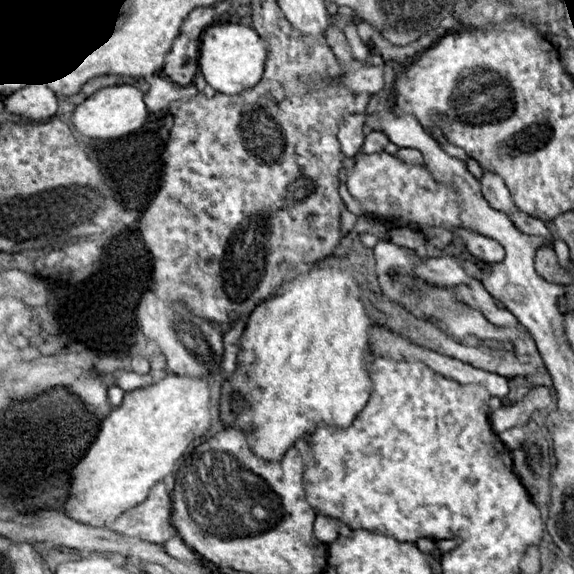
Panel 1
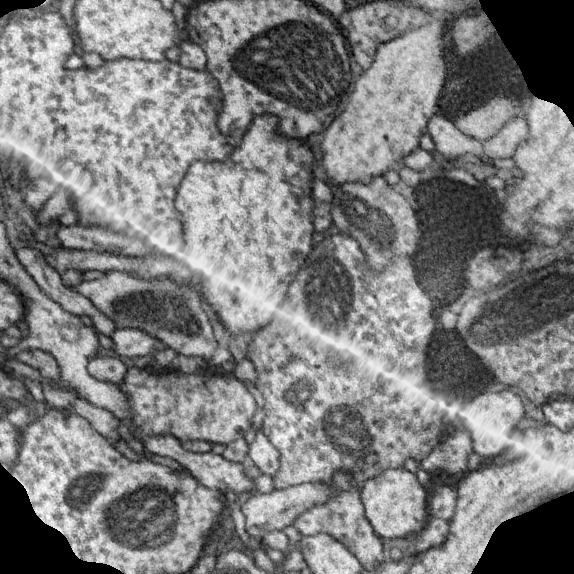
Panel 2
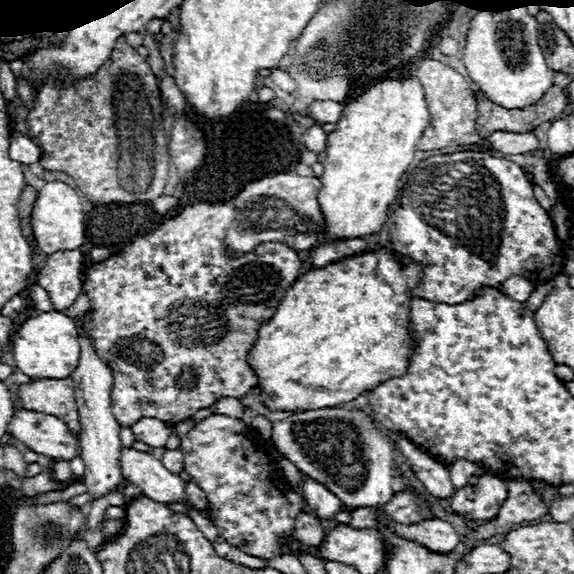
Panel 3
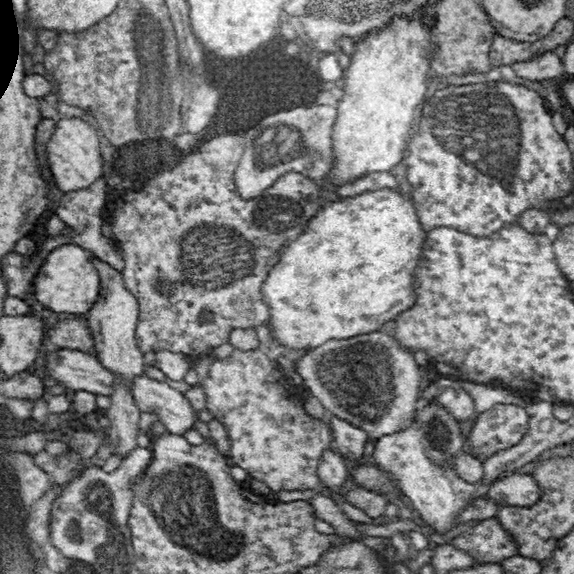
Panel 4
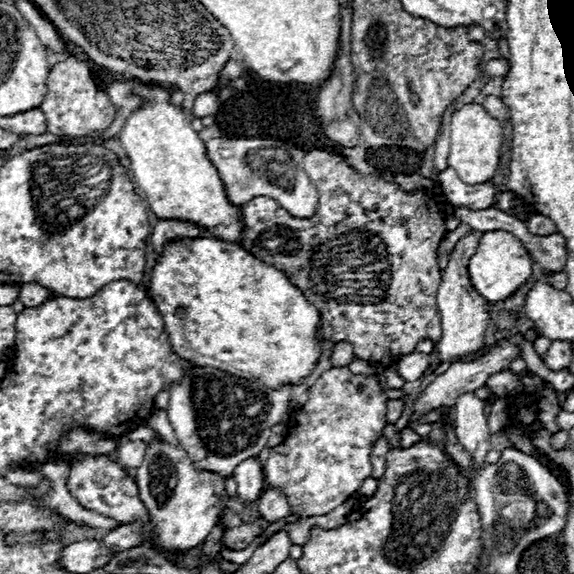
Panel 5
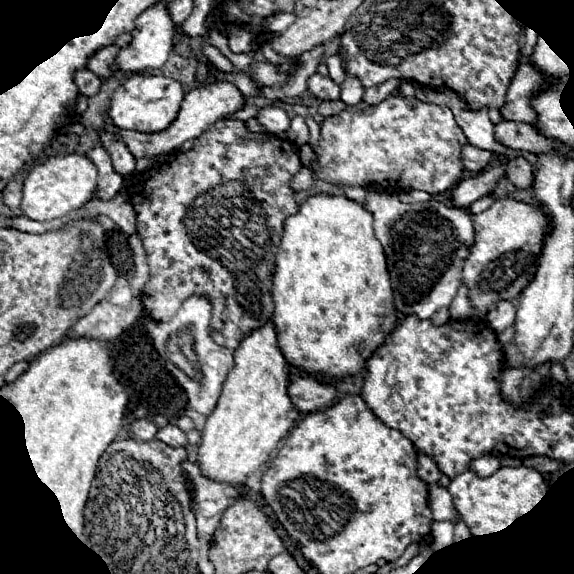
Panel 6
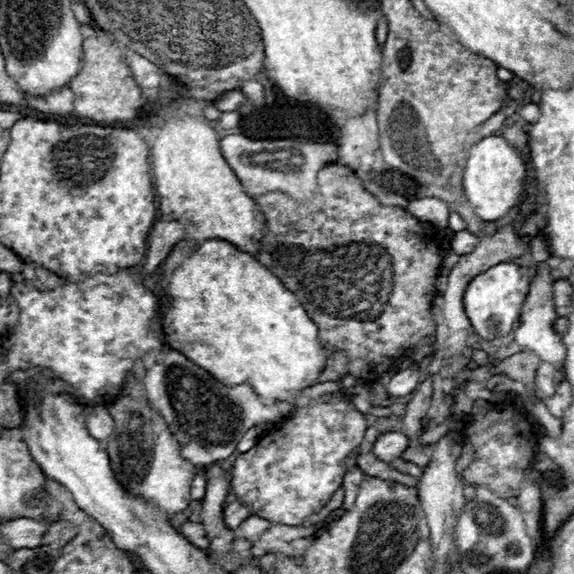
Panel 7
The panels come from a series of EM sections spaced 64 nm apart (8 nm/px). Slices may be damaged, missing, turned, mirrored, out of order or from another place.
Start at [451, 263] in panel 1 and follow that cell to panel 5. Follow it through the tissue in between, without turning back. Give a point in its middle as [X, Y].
[249, 475]

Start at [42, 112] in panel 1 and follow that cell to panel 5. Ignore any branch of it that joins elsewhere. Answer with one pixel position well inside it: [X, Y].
[496, 67]

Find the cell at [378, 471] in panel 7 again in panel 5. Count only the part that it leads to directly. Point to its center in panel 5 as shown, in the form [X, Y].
[393, 437]

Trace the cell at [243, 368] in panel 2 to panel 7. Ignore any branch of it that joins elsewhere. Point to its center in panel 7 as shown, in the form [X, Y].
[341, 362]

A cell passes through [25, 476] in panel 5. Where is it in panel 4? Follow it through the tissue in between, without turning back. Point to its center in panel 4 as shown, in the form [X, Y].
[562, 412]

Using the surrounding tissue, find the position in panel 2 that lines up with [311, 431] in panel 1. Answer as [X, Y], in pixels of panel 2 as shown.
[228, 147]

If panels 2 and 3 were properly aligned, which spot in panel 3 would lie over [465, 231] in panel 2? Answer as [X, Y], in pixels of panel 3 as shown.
[230, 139]

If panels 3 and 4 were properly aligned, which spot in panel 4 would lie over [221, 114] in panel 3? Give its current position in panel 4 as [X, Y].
[238, 46]

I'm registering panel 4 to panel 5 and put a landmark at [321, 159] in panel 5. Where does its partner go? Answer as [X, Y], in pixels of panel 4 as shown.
[225, 144]

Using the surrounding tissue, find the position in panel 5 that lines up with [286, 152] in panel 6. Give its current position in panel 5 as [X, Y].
[381, 355]

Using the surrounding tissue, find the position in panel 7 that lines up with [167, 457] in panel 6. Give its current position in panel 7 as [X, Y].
[216, 82]

